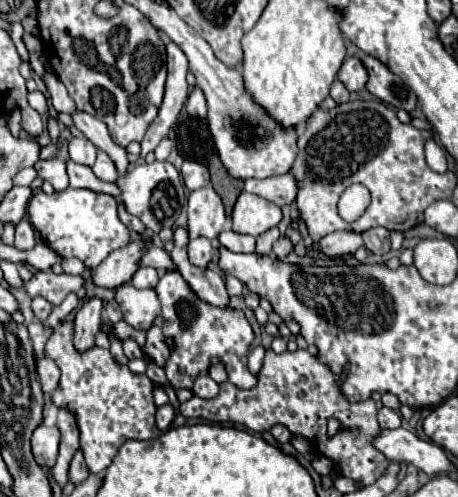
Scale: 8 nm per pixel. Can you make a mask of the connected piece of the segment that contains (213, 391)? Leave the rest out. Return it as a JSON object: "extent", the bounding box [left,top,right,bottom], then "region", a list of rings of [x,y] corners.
{"extent":[192,374,218,398],"region":[[[200,374],[200,376],[194,380],[192,392],[198,394],[200,398],[214,398],[214,396],[218,394],[218,384],[216,384],[208,374]]]}

